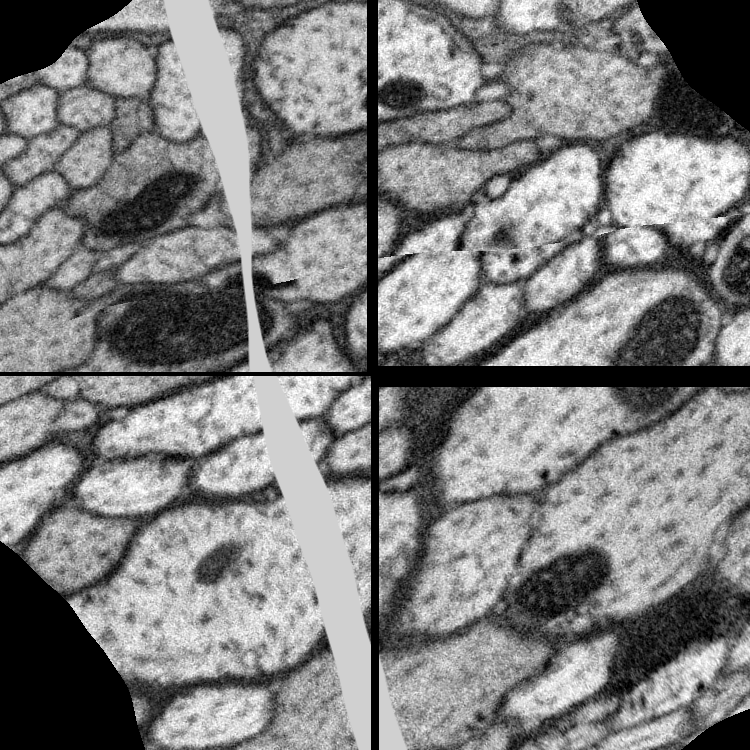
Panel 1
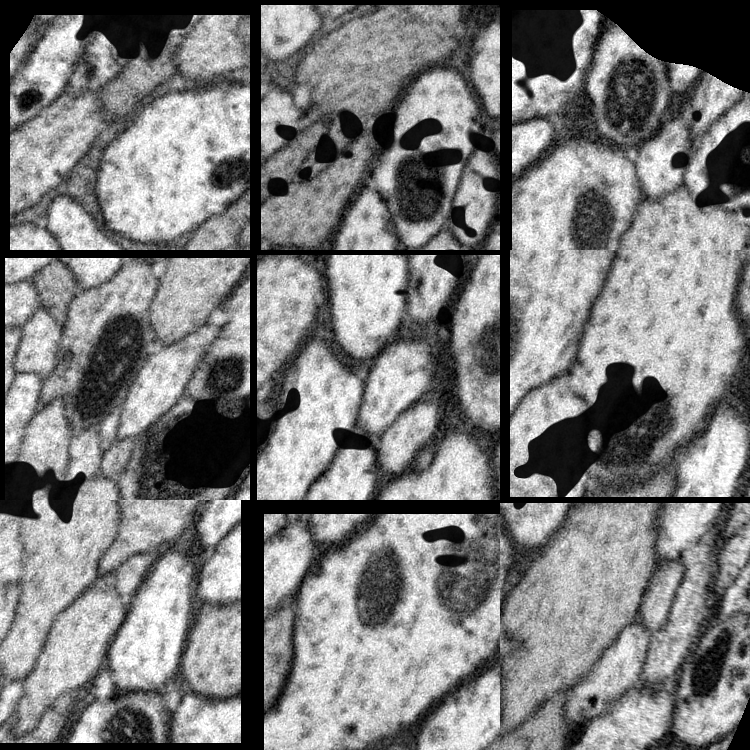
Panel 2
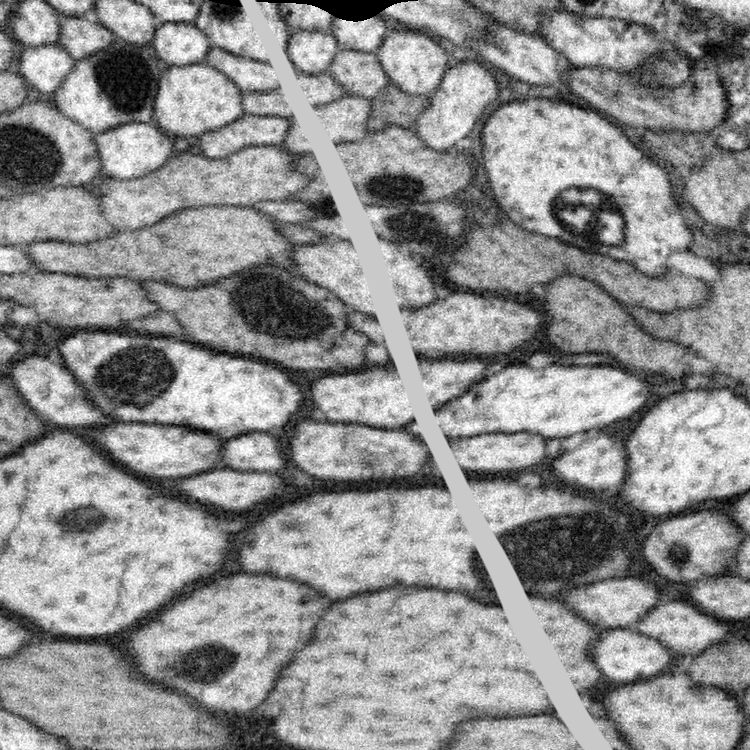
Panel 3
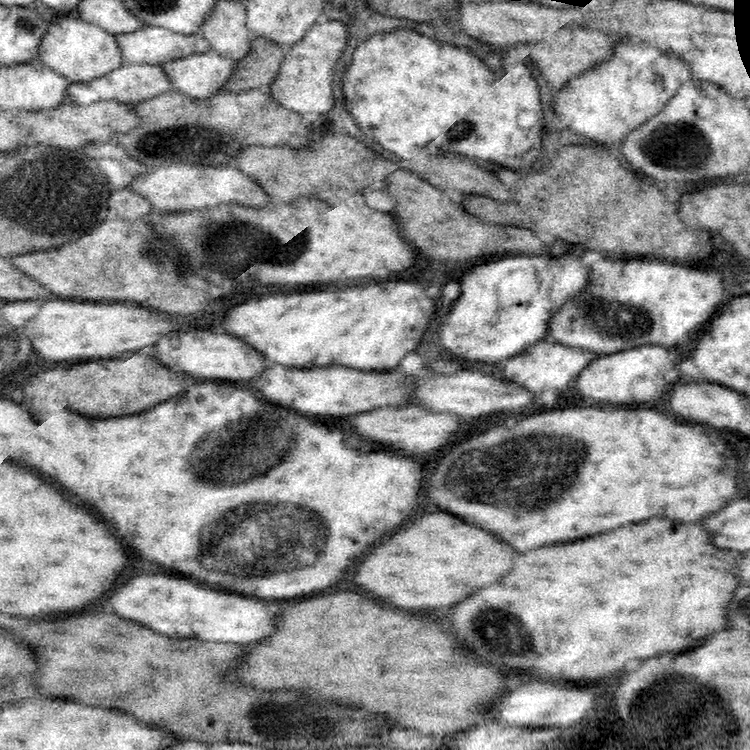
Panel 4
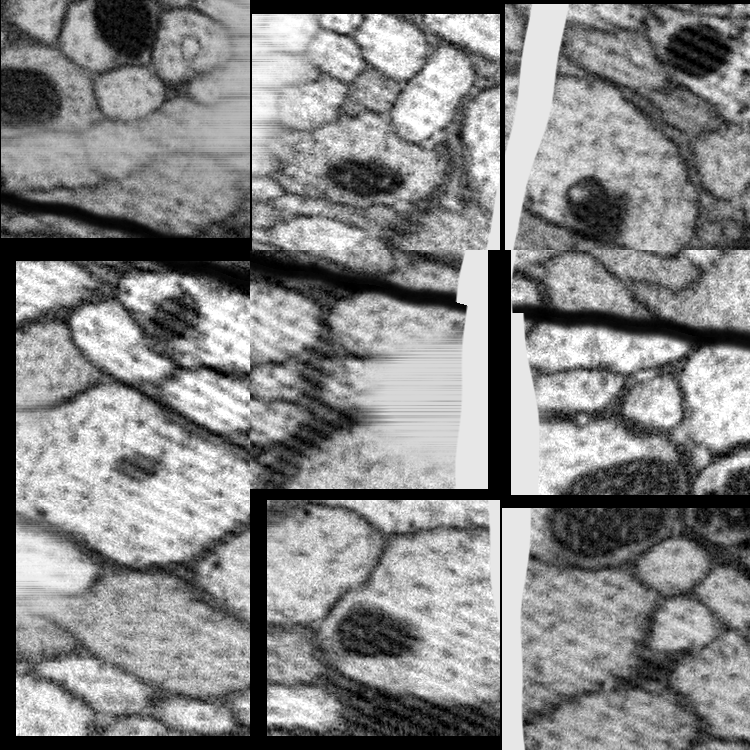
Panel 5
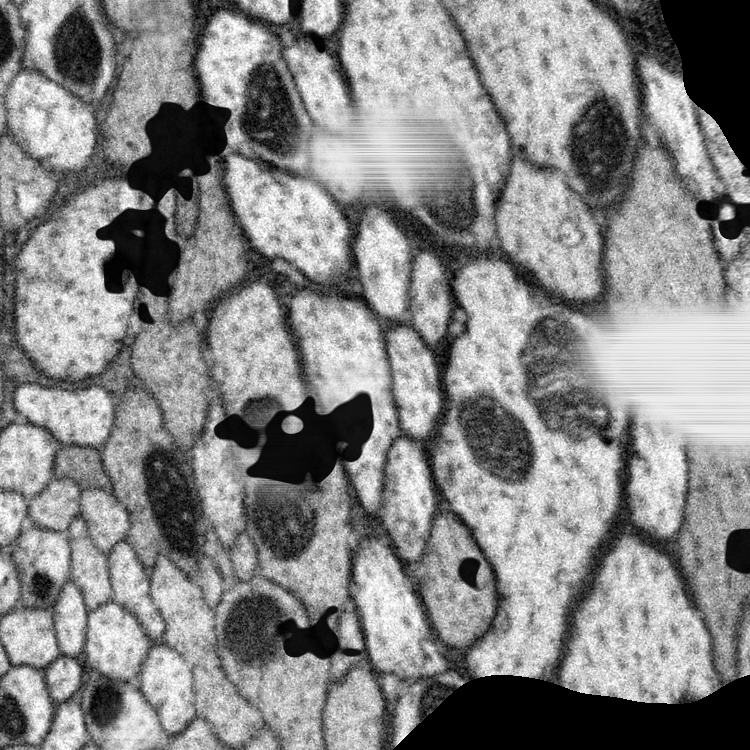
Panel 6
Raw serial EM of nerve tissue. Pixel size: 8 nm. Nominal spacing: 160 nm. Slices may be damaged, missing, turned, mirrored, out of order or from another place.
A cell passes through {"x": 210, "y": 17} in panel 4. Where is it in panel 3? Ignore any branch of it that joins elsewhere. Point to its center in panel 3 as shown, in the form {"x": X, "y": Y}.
{"x": 358, "y": 71}

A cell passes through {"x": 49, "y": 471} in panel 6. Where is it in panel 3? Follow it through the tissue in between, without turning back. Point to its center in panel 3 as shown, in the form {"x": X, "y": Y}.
{"x": 416, "y": 63}

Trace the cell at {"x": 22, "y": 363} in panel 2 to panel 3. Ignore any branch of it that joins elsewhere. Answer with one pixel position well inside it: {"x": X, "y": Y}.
{"x": 344, "y": 121}

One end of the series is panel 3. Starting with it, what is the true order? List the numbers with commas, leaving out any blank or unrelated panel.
3, 5, 1, 2, 6, 4

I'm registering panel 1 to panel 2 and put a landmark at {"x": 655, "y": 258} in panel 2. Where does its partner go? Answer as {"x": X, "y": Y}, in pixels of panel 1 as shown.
{"x": 707, "y": 430}

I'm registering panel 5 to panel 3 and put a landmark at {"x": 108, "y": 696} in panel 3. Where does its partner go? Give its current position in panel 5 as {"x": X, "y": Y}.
{"x": 136, "y": 625}

